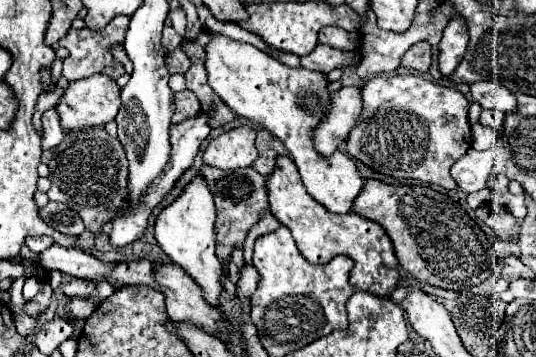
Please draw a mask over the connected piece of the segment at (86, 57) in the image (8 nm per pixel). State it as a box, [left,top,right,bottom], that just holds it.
[60,16,128,82]

